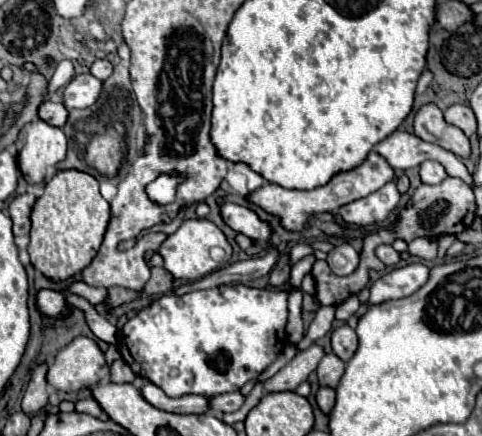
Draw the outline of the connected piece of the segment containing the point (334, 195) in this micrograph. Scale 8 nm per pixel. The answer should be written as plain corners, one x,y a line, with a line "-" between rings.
371,151
367,155
367,159
353,167
351,171
343,171
343,173
337,173
331,177
331,181
327,185
321,185
321,187
315,187
311,191
301,191
301,189
285,189
281,185
275,185
275,183
263,183
259,189
251,191
247,195
247,201
249,203
255,203
259,205
263,211
267,211
269,215
275,215
279,217
279,223
281,227
285,227
287,231
305,231
309,227
309,221
313,219
313,215
321,215
321,213
333,213
337,211
341,205
345,203
351,203
355,199
361,199
361,197
367,197
369,193
377,191
379,187
383,187
387,181
393,181
395,175
393,175
393,169
391,165
375,151

